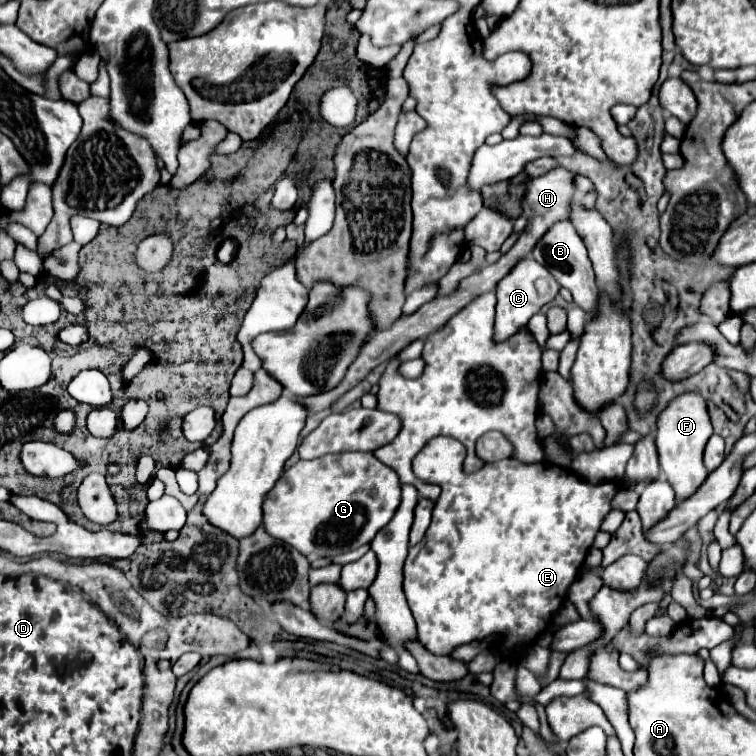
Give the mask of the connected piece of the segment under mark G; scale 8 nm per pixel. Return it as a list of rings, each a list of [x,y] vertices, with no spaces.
[[[373,452],[327,454],[315,460],[299,460],[295,466],[283,472],[263,502],[263,526],[271,536],[291,544],[305,556],[315,554],[321,558],[333,558],[371,542],[373,536],[393,518],[399,502],[401,482],[397,472],[379,462]]]

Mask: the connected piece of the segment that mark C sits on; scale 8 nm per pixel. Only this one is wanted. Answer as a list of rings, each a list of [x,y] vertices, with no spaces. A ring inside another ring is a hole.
[[[531,256],[519,260],[513,268],[511,274],[507,274],[499,284],[497,284],[497,318],[495,318],[495,338],[505,340],[513,336],[521,326],[529,322],[533,314],[537,314],[545,304],[549,304],[559,292],[559,284],[555,278]]]

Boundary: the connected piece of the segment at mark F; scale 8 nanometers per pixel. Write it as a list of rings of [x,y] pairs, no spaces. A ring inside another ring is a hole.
[[[679,394],[679,398],[673,398],[659,414],[655,434],[659,464],[677,494],[677,502],[691,496],[707,478],[707,468],[703,466],[703,448],[711,434],[713,426],[707,414],[707,402],[703,402],[703,394]]]

